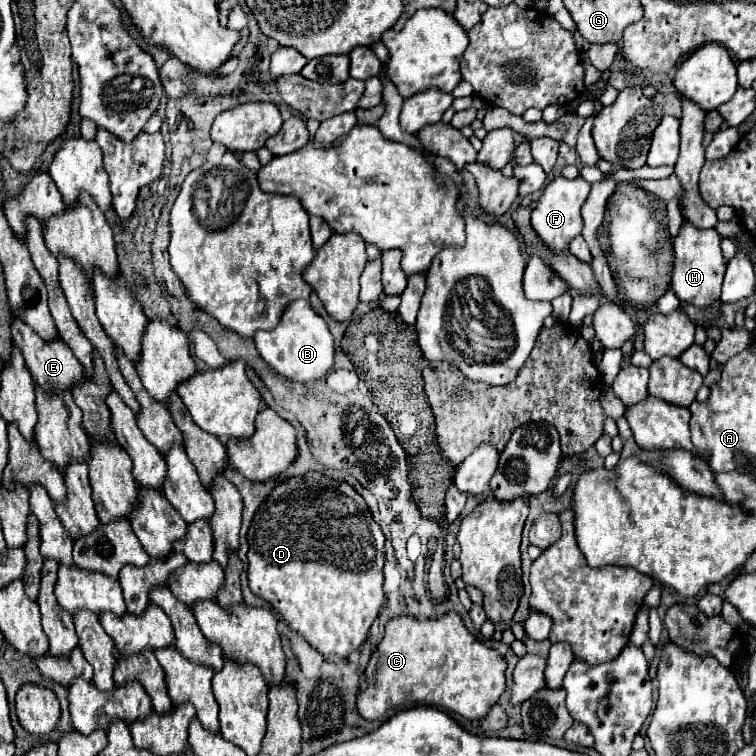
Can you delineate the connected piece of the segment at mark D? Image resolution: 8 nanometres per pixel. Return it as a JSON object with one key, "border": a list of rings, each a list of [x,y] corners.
{"border":[[[310,472],[304,478],[290,478],[286,482],[280,482],[270,492],[268,500],[254,514],[252,526],[248,530],[248,542],[250,542],[250,550],[248,550],[248,580],[250,580],[250,590],[256,596],[260,596],[266,602],[270,602],[272,608],[288,622],[290,630],[296,632],[298,636],[302,636],[324,658],[328,658],[328,656],[334,654],[334,656],[346,660],[352,652],[356,652],[356,650],[362,648],[362,644],[368,638],[368,630],[370,630],[372,622],[378,618],[378,610],[380,610],[380,606],[386,600],[384,598],[384,590],[382,590],[382,584],[384,584],[384,574],[382,574],[382,568],[384,568],[384,540],[386,538],[384,538],[380,526],[372,520],[372,514],[370,514],[366,502],[362,500],[360,494],[356,494],[350,488],[350,484],[346,484],[346,482],[334,482],[334,480],[330,480],[328,476],[324,476],[320,472]]]}

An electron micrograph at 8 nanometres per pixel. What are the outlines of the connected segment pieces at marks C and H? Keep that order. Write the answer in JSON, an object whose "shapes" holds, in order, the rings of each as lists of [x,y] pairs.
{"shapes":[[[[456,612],[440,620],[398,616],[386,624],[384,638],[366,666],[368,688],[358,694],[358,712],[364,720],[378,720],[390,708],[420,704],[456,712],[466,720],[480,720],[504,694],[506,668],[506,660],[476,640]]],[[[684,222],[678,236],[674,238],[674,270],[672,270],[672,288],[682,302],[704,308],[720,298],[720,286],[726,272],[726,262],[720,250],[720,234],[710,230],[700,230],[690,222]]]]}

